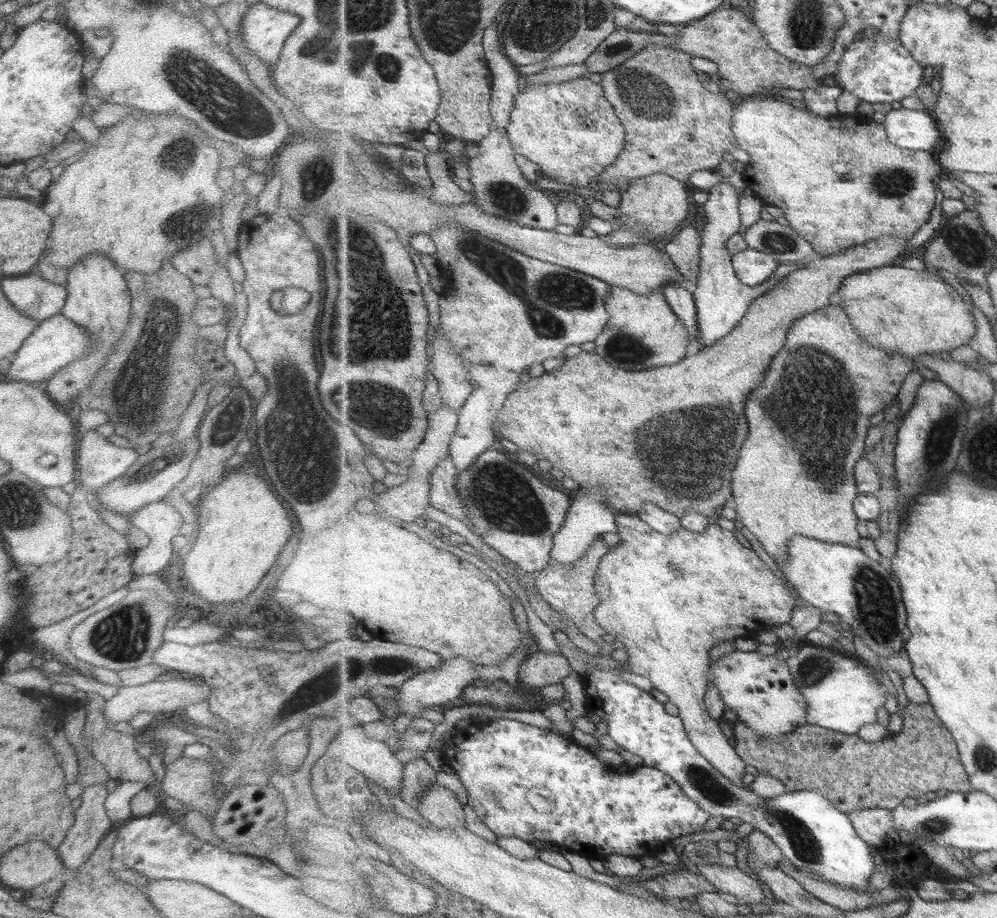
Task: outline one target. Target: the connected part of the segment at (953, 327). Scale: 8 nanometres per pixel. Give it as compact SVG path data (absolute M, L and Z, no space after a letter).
M901 262L887 267L875 268L845 279L845 283L836 297L836 302L850 314L857 331L878 348L890 348L905 353L916 360L920 355L938 355L939 352L956 350L969 344L978 334L978 321L970 310L964 296L948 284L935 270L917 271L904 267Z

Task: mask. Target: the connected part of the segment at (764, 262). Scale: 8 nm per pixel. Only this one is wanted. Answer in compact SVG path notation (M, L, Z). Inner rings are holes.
M755 245L737 254L733 259L740 280L752 287L760 287L767 283L781 264L776 256L762 251L761 247Z

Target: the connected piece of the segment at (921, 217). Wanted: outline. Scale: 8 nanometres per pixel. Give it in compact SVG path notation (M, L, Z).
M755 98L741 101L736 108L734 129L739 137L741 148L751 155L751 162L748 163L748 192L757 194L767 204L780 207L784 210L785 218L790 226L803 234L813 245L821 256L832 256L846 252L851 248L866 244L871 240L878 240L885 236L903 236L906 240L914 238L924 224L928 224L933 218L934 209L939 203L939 189L936 178L940 178L944 166L938 159L938 154L928 151L908 150L900 145L894 144L887 131L885 123L875 122L872 118L858 116L844 116L842 120L834 119L832 116L823 117L809 109L798 109L794 104L787 103L781 98Z

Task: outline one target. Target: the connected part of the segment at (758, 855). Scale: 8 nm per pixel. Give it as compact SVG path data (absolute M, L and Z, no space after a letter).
M754 828L751 832L750 846L749 865L752 870L757 870L758 867L781 868L781 860L786 859L784 851L776 841L760 829Z

